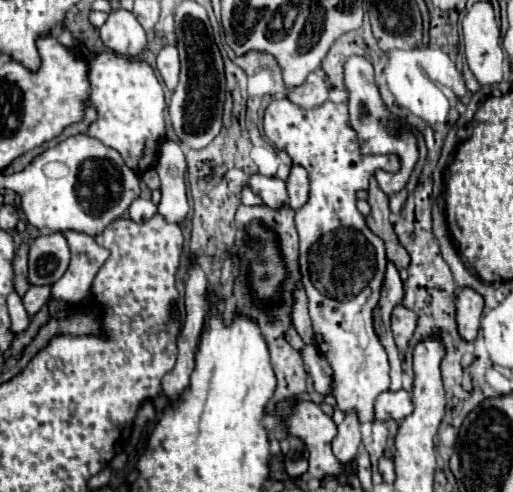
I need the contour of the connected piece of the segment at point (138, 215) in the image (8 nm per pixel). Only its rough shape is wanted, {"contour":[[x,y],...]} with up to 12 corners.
{"contour":[[134,199],[128,211],[132,221],[144,223],[156,213],[156,205]]}

